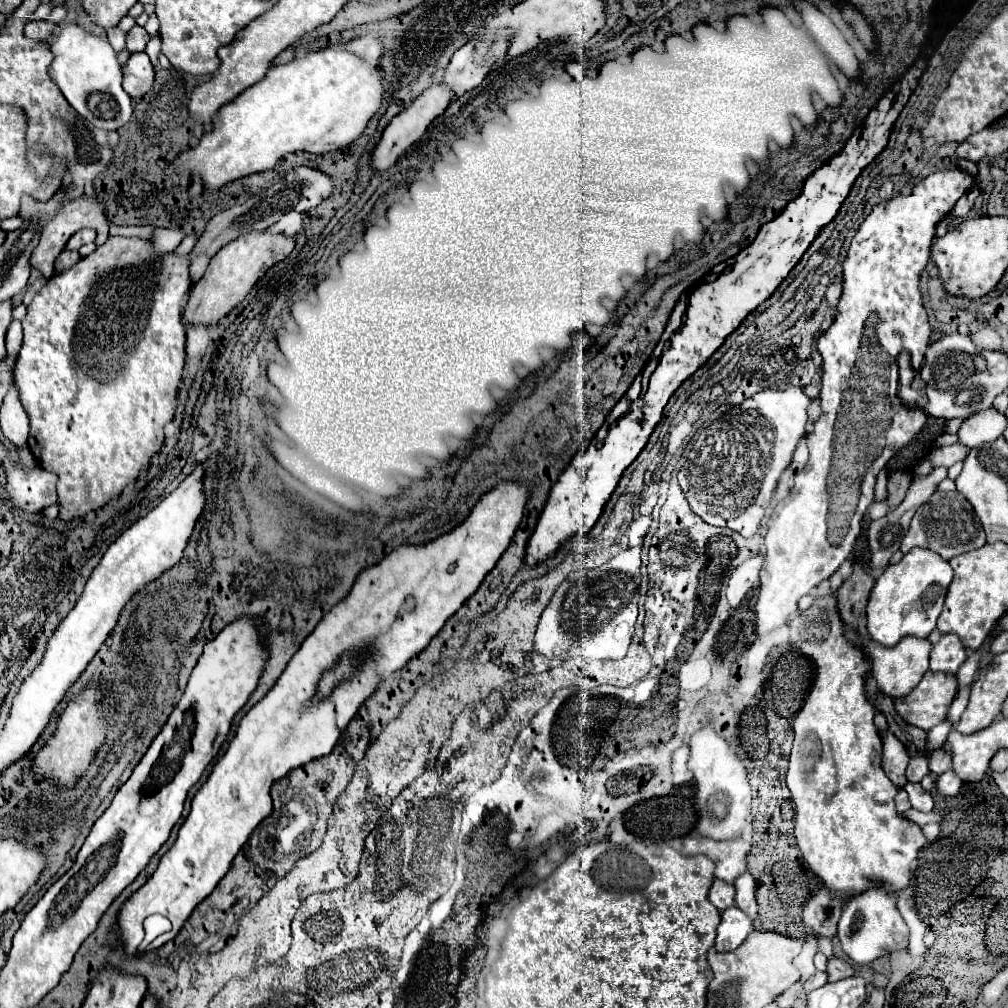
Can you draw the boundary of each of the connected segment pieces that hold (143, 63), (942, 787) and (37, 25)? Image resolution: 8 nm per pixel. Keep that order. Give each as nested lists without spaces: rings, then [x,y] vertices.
[[[145,52],[131,54],[127,64],[123,66],[123,90],[131,98],[143,96],[145,92],[151,90],[153,78],[155,78],[155,72],[149,62],[149,56]]]
[[[947,770],[945,774],[939,776],[937,780],[937,790],[943,794],[943,796],[957,796],[961,788],[961,780],[955,776],[953,770]]]
[[[35,20],[35,22],[29,22],[25,26],[25,36],[33,38],[33,40],[45,40],[45,38],[53,36],[53,30],[55,30],[53,22],[49,22],[49,20]]]

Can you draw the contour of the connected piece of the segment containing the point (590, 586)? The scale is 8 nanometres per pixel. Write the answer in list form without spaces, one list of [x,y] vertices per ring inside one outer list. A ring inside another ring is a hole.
[[[627,548],[585,578],[565,580],[543,610],[535,634],[535,652],[545,658],[581,656],[595,660],[619,660],[627,654],[637,620],[641,584],[641,548]]]

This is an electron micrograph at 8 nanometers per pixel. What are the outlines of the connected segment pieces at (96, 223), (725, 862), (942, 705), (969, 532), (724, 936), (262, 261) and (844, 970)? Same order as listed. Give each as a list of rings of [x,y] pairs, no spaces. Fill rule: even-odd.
[[[59,192],[59,194],[55,194],[53,198],[47,200],[45,203],[38,202],[27,195],[24,195],[21,199],[19,212],[21,217],[25,219],[36,218],[39,214],[41,214],[41,212],[43,212],[43,214],[47,214],[47,216],[51,216],[51,218],[49,218],[49,222],[45,224],[43,232],[41,232],[41,240],[39,240],[39,244],[37,244],[35,252],[31,254],[31,268],[41,270],[45,278],[51,278],[55,258],[59,256],[59,252],[65,248],[67,240],[69,240],[69,238],[71,238],[77,230],[81,230],[81,228],[93,228],[93,230],[97,233],[95,241],[97,246],[105,244],[105,240],[109,238],[109,220],[107,220],[107,216],[105,216],[105,210],[103,210],[101,200],[97,200],[97,198],[95,198],[95,196],[91,196],[91,194],[85,194],[85,196],[77,198],[77,200],[67,202],[63,208],[57,208],[57,206],[59,206],[61,196],[63,196],[63,194]]]
[[[689,836],[683,842],[683,854],[705,854],[715,862],[715,876],[733,884],[739,874],[743,874],[747,852],[751,844],[741,838],[731,840],[713,840],[705,836]]]
[[[927,670],[921,684],[917,684],[907,696],[895,698],[897,714],[911,726],[931,730],[943,722],[949,706],[957,694],[957,676]]]
[[[937,490],[913,516],[911,520],[911,528],[907,532],[907,536],[901,542],[901,552],[907,554],[911,548],[921,546],[921,548],[929,548],[939,552],[939,556],[943,560],[951,560],[953,556],[977,550],[979,546],[985,546],[985,530],[975,514],[975,510],[971,508],[971,504],[959,494],[945,494],[941,490]]]
[[[731,906],[721,912],[721,922],[717,926],[717,938],[715,938],[715,950],[731,952],[739,948],[751,932],[753,932],[751,918],[745,912],[741,912],[737,906]]]
[[[249,232],[229,242],[211,258],[203,278],[197,284],[193,284],[189,300],[183,310],[183,318],[193,326],[217,324],[221,318],[225,318],[233,308],[237,308],[243,302],[243,298],[251,292],[257,280],[265,276],[269,268],[273,268],[277,262],[291,254],[293,246],[295,246],[293,238],[267,232]]]
[[[829,958],[829,964],[827,964],[827,974],[829,974],[829,982],[837,982],[837,980],[843,980],[843,978],[851,978],[853,976],[853,968],[841,960],[841,958]]]

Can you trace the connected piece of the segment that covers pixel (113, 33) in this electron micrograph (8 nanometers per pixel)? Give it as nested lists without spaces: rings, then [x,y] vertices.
[[[109,28],[107,30],[107,38],[111,42],[111,46],[115,48],[115,52],[121,52],[125,48],[125,32],[119,28]]]

